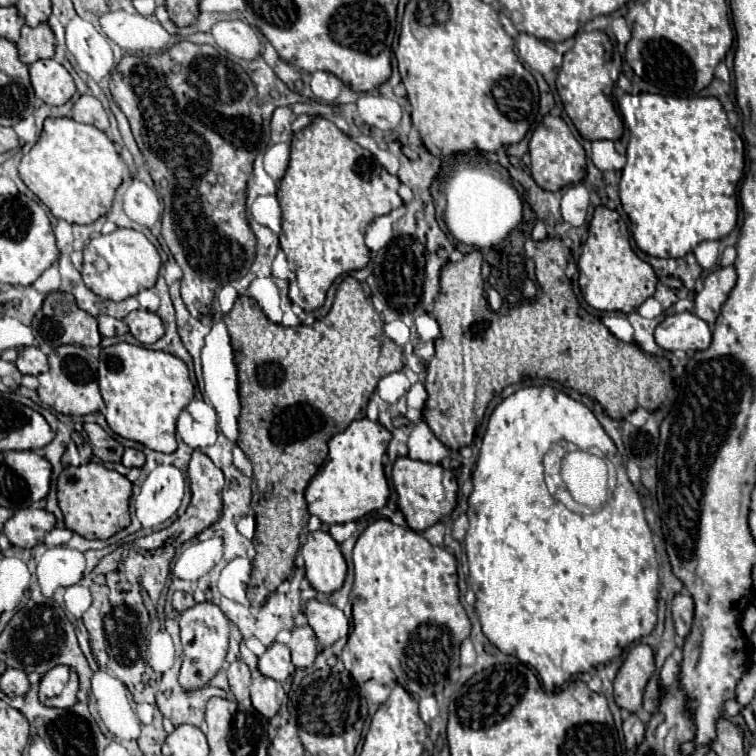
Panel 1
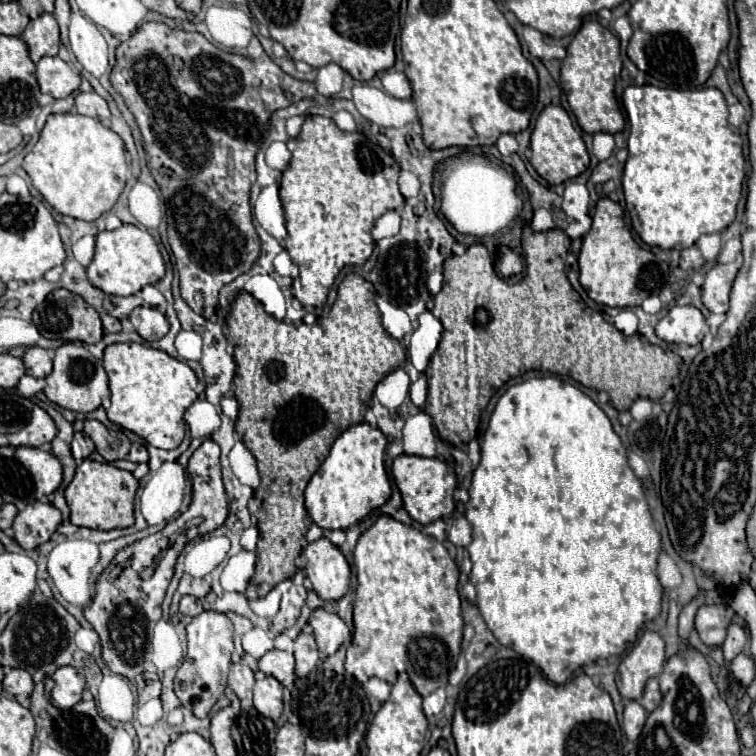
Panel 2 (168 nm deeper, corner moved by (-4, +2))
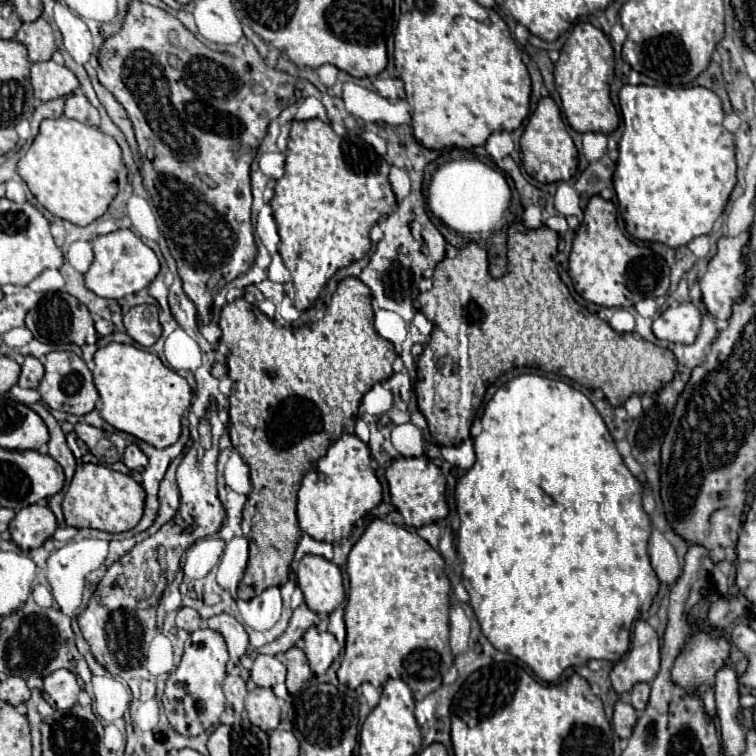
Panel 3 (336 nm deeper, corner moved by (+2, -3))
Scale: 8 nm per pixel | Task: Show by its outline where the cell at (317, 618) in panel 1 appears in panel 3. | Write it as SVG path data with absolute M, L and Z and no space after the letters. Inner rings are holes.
M310 627L304 633L304 653L310 661L310 667L316 675L324 673L332 661L338 657L340 653L340 645L336 641L336 637L328 631L320 631L318 627Z

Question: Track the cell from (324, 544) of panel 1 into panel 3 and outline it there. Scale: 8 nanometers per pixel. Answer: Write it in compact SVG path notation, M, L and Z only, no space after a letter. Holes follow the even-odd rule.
M304 555L296 567L296 577L298 577L298 587L304 593L306 605L316 611L316 613L330 613L334 611L342 601L344 601L344 583L342 583L342 573L338 565L324 557L316 555Z

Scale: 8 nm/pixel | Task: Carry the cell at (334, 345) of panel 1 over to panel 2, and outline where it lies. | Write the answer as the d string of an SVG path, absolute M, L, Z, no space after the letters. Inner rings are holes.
M350 272L338 286L338 298L332 310L318 318L316 324L286 324L270 316L262 304L248 292L240 292L232 304L230 316L226 320L226 340L234 346L236 378L234 394L240 404L240 414L236 420L236 432L240 434L244 446L258 460L258 470L262 476L262 508L258 514L258 550L256 550L256 574L246 590L248 598L260 598L270 592L278 582L292 578L296 572L296 558L302 548L302 538L312 524L304 508L304 488L312 474L320 468L322 460L328 456L332 442L350 426L364 422L364 412L374 394L374 388L382 376L390 374L394 368L402 366L406 352L400 340L388 336L382 326L380 310L374 302L374 286L362 276Z

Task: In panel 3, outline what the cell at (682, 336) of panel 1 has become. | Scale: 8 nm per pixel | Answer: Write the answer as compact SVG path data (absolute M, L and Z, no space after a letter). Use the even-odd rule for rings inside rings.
M694 303L670 305L654 321L652 331L660 341L690 345L700 331L700 309Z

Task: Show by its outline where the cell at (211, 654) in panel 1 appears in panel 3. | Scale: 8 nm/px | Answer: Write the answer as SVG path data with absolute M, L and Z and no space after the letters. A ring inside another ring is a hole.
M200 627L192 631L184 643L184 655L176 671L170 673L166 681L166 693L162 697L164 711L172 727L182 735L200 735L220 721L220 715L226 707L226 697L222 693L222 681L226 677L228 649L224 637L214 629Z

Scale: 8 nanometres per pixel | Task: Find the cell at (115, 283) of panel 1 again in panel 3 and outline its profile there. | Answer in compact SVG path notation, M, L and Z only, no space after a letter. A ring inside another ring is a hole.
M118 229L108 235L100 235L92 241L94 261L84 275L84 285L100 297L106 299L122 299L124 295L146 289L160 271L160 263L156 253L130 229Z

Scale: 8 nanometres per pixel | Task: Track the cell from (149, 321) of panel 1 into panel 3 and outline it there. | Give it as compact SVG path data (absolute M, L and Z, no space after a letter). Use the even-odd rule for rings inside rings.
M154 305L132 307L124 315L124 327L126 327L126 333L144 347L154 345L162 335L162 327L158 321L158 309Z

